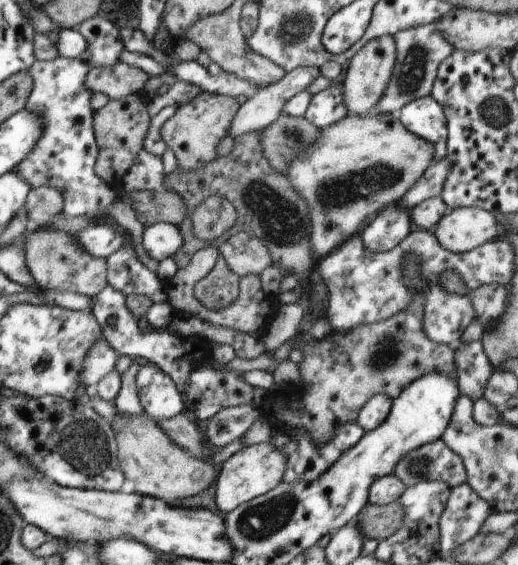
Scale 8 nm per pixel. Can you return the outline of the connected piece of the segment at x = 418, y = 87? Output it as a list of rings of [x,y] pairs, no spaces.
[[[436,22],[405,29],[391,36],[395,47],[395,62],[385,87],[385,92],[373,112],[396,114],[410,100],[426,97],[431,92],[438,66],[453,52],[454,48],[435,28]]]

